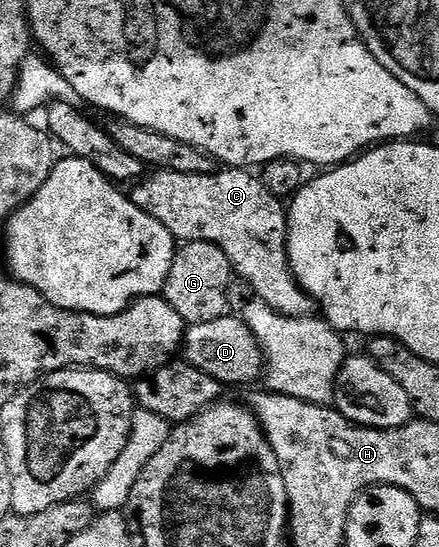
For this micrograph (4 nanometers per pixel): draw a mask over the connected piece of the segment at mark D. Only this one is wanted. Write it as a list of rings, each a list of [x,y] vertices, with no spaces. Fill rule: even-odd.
[[[235,314],[217,318],[213,322],[192,324],[186,329],[182,351],[186,363],[209,374],[224,386],[251,384],[265,372],[263,348],[246,322]]]

